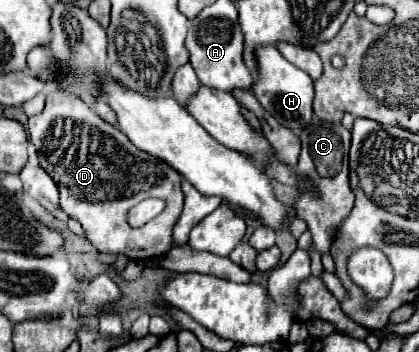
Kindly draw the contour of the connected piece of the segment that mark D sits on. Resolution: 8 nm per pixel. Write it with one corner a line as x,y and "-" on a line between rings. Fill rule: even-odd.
58,89
48,93
44,111
28,119
28,135
32,145
38,147
40,165
60,189
62,211
80,221
94,249
146,261
172,247
172,227
182,213
184,195
180,191
182,177
168,169
164,161
136,149
120,129
102,121
86,101
68,97
-
148,197
164,199
166,209
148,225
132,227
126,209

